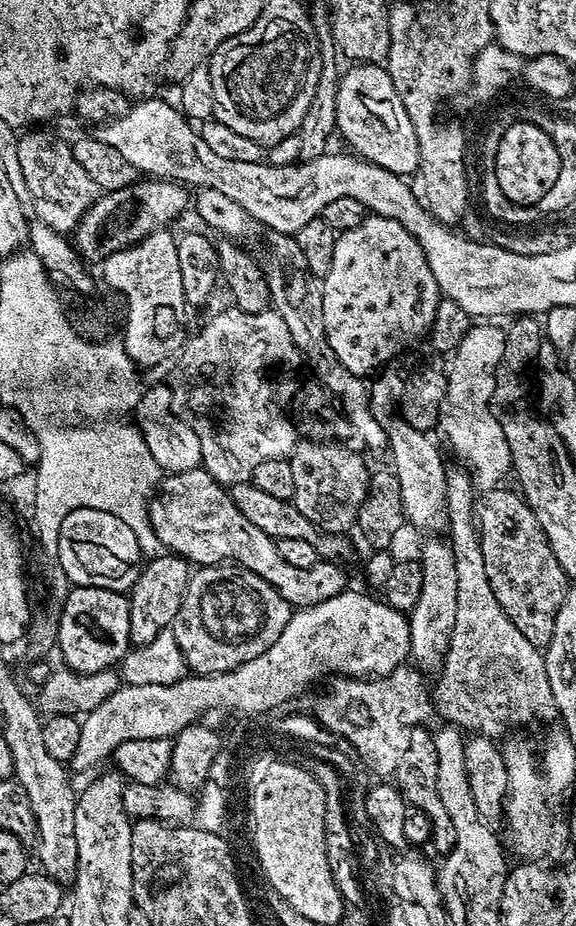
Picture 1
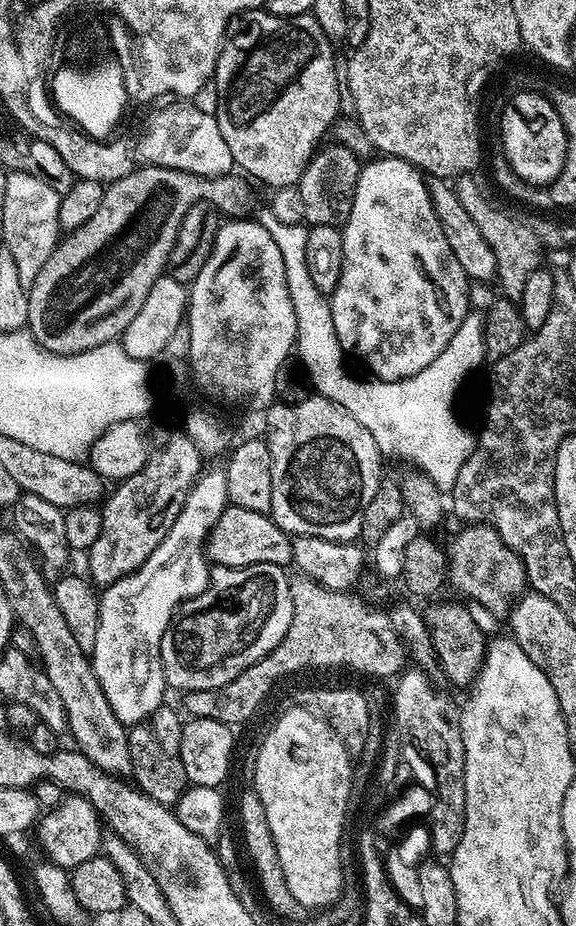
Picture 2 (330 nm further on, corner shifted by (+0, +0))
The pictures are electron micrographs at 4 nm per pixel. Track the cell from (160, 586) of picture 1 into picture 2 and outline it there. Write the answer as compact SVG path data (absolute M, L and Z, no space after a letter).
M242 506L224 509L211 535L208 536L206 555L213 565L221 568L241 568L251 564L279 564L288 566L292 561L293 537L283 532L272 521L271 515L254 510L242 510Z

